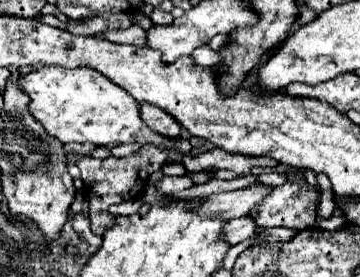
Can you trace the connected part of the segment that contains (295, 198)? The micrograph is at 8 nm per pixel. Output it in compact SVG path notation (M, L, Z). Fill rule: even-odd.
M284 183L266 195L254 211L254 223L260 229L266 227L292 227L296 231L304 231L314 227L316 223L316 205L318 205L320 191L312 185L298 185L298 183Z

